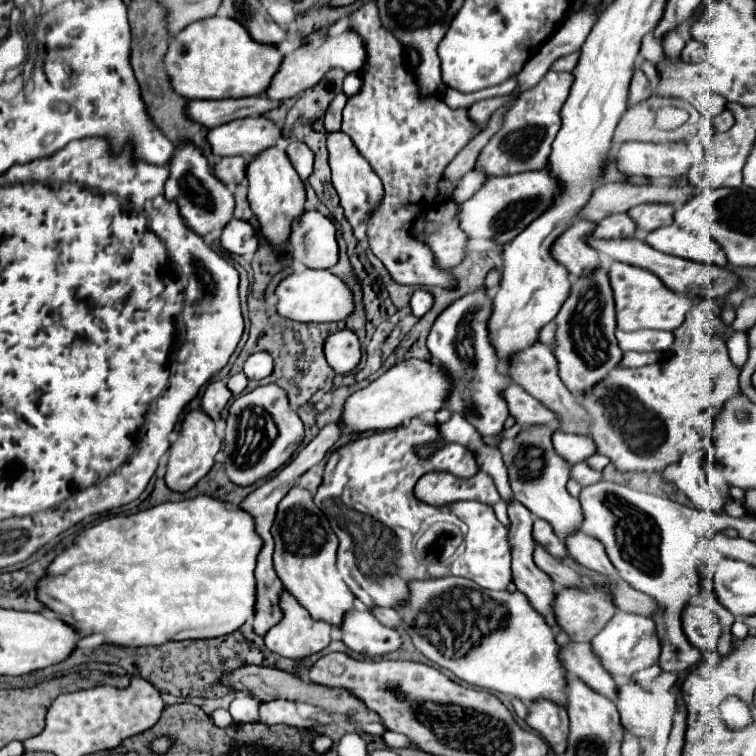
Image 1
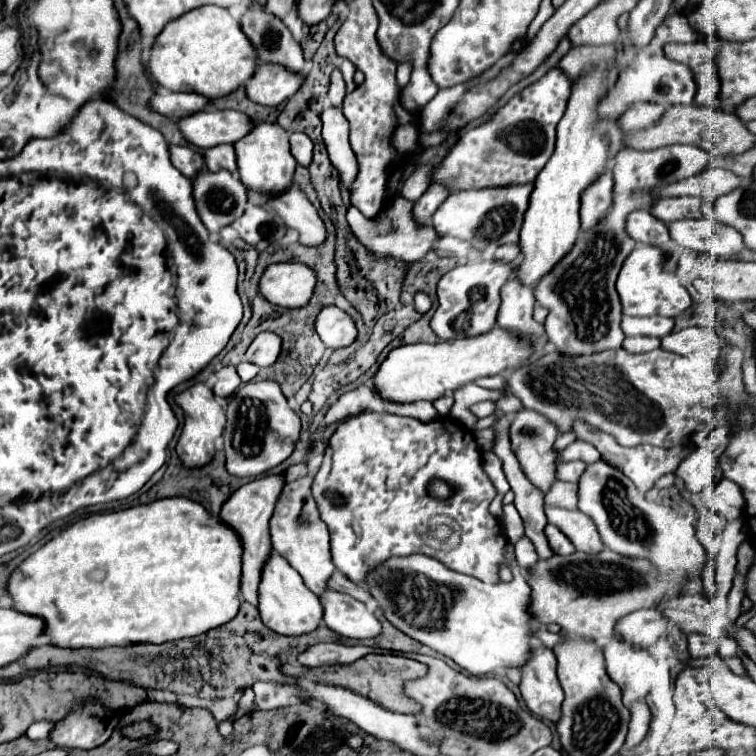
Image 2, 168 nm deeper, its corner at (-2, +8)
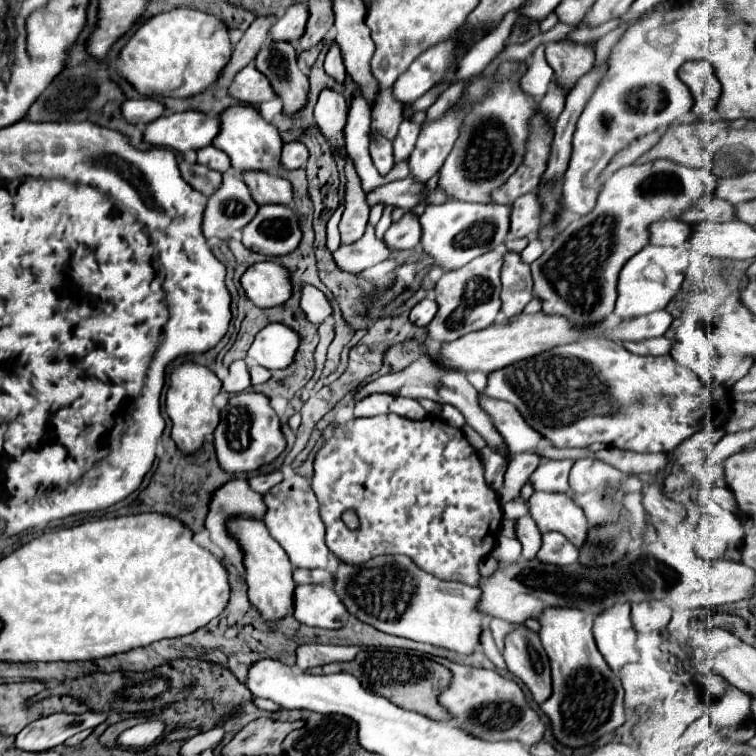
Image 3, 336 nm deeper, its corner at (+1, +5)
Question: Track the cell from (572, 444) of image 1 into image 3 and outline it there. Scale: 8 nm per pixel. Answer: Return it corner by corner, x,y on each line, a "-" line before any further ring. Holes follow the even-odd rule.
523,453
523,455
511,455
509,469
505,473
505,485
503,491
499,491
501,505
519,497
519,491
523,483
535,473
535,469
543,463
543,457
537,453

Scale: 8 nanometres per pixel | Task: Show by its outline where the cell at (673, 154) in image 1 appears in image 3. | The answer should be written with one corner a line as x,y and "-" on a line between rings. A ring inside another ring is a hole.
655,159
651,163
643,165
627,165
617,169
601,187
601,193
597,197
595,209
571,221
561,233
555,235
551,247
531,263
531,275
533,275
533,295
541,299
543,313
545,315
563,315
569,323
577,329
589,329
597,327
613,313
615,299
617,299
617,275
621,267
637,253
641,251
649,241
649,223
661,221
661,219
675,219
679,217
695,199
699,197
713,197
717,177
711,175
707,169
693,169
685,167
681,163
669,161
669,159

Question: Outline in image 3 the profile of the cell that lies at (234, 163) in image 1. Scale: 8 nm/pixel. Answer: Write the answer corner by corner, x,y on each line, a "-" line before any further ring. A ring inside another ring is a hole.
213,145
199,149
199,151
197,151
197,161
199,161
201,165
213,169
213,171
219,171
219,173
229,171
229,167
231,167
231,165
229,165
229,157
227,157
221,149
217,149
217,147
213,147

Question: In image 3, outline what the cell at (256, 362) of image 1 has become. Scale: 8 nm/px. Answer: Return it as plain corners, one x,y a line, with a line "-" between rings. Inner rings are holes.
271,323
257,333
247,355
269,371
285,369
289,367
297,345
299,335
295,335
295,331
283,327
281,323

